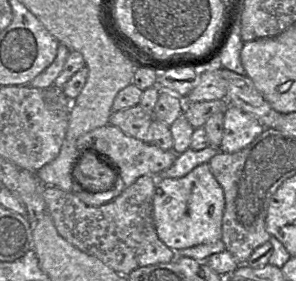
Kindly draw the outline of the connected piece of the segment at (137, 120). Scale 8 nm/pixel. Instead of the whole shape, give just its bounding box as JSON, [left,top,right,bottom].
[109,104,153,143]

